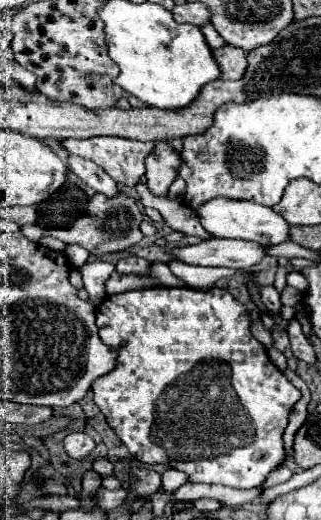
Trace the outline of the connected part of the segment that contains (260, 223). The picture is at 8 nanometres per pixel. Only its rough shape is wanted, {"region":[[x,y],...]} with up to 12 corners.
{"region":[[217,197],[197,209],[211,237],[277,245],[289,223],[253,201]]}

